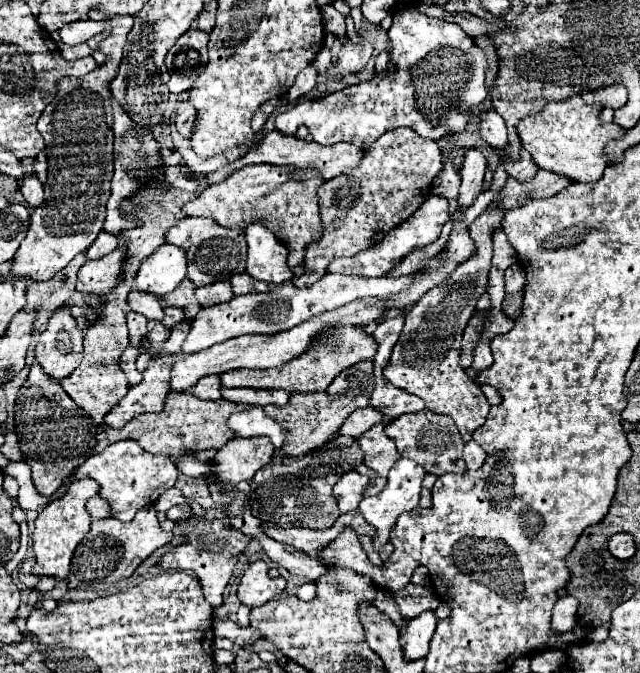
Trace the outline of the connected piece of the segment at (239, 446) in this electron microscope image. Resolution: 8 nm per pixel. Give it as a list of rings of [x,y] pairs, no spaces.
[[[235,437],[223,449],[217,451],[215,477],[217,483],[251,481],[253,475],[267,463],[271,463],[275,447],[269,437]]]

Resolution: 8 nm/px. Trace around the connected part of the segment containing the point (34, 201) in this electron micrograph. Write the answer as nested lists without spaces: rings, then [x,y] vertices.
[[[29,175],[21,181],[21,193],[31,207],[39,207],[43,201],[43,185],[35,175]]]

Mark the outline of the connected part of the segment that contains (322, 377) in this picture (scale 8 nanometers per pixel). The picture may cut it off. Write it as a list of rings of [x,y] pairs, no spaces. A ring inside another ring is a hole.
[[[341,329],[341,333],[323,333],[323,337],[315,337],[311,349],[289,361],[289,365],[281,365],[277,369],[235,369],[221,375],[223,387],[253,387],[253,389],[285,389],[285,391],[325,391],[331,381],[347,367],[373,359],[375,343],[371,335],[363,329]]]

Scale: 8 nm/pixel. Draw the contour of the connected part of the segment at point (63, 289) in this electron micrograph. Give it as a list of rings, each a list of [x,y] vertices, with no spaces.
[[[79,253],[63,273],[57,273],[51,281],[31,281],[27,287],[27,313],[55,311],[63,307],[75,293],[77,271],[87,263],[87,253]]]

